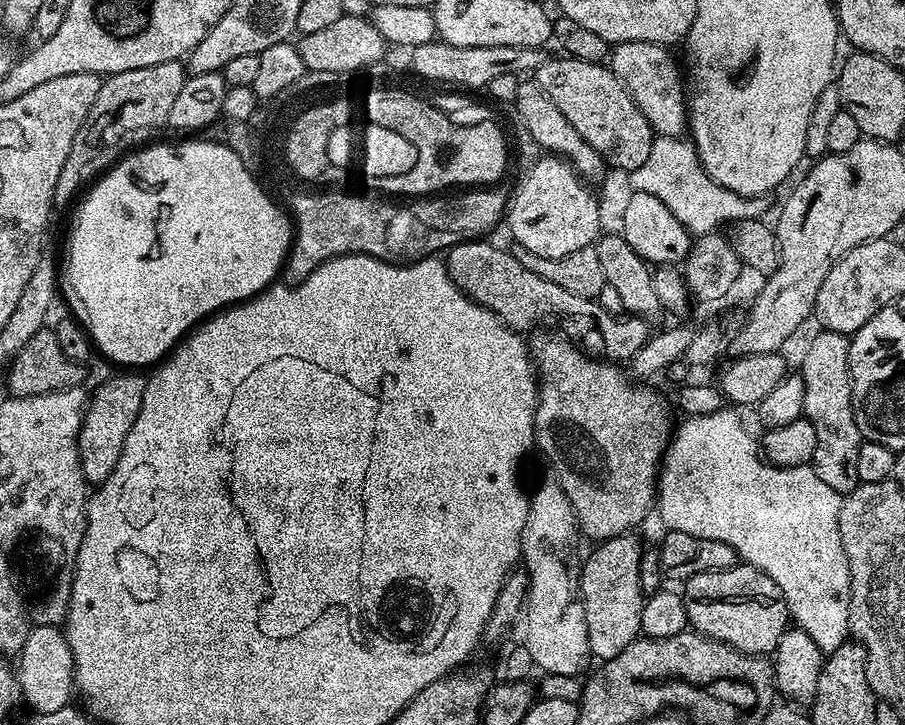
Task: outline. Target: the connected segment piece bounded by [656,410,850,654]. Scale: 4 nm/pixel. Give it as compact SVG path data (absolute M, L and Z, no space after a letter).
M732 410L688 416L671 433L657 481L656 508L665 529L690 534L694 538L714 538L736 549L743 563L762 570L782 590L791 623L806 630L825 654L838 650L850 636L850 566L838 530L838 514L844 496L826 486L816 469L803 464L779 468L764 459L757 437L744 429Z

